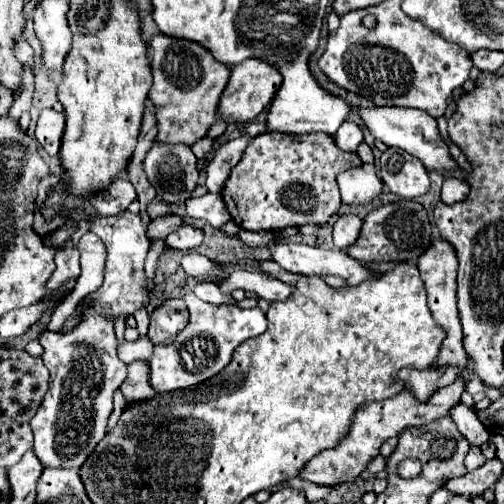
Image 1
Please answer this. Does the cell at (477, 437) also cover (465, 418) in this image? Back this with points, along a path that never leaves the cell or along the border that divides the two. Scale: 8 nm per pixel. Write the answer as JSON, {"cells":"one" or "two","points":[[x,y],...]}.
{"cells":"one","points":[[475,427]]}

